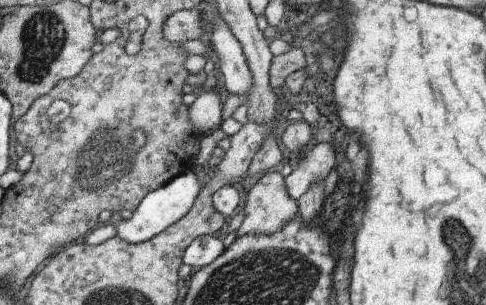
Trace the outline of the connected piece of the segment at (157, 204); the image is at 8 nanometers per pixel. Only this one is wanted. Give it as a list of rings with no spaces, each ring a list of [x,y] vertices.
[[[185,170],[180,175],[168,180],[164,185],[146,194],[131,213],[129,220],[126,222],[121,220],[117,224],[114,237],[119,237],[128,243],[140,243],[149,240],[189,212],[200,188],[199,182],[191,170]]]

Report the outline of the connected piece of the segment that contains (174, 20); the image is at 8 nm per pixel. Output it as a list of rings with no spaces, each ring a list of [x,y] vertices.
[[[183,9],[174,12],[166,18],[162,33],[169,42],[180,43],[184,40],[205,39],[207,34],[203,32],[206,28],[201,22],[201,11],[197,9]]]

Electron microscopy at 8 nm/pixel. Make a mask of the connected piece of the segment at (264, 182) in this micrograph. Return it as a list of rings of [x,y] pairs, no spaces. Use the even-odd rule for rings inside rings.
[[[275,170],[262,174],[249,189],[244,203],[245,215],[239,224],[237,235],[253,233],[269,234],[281,228],[297,214],[297,205],[285,190],[284,177]]]

